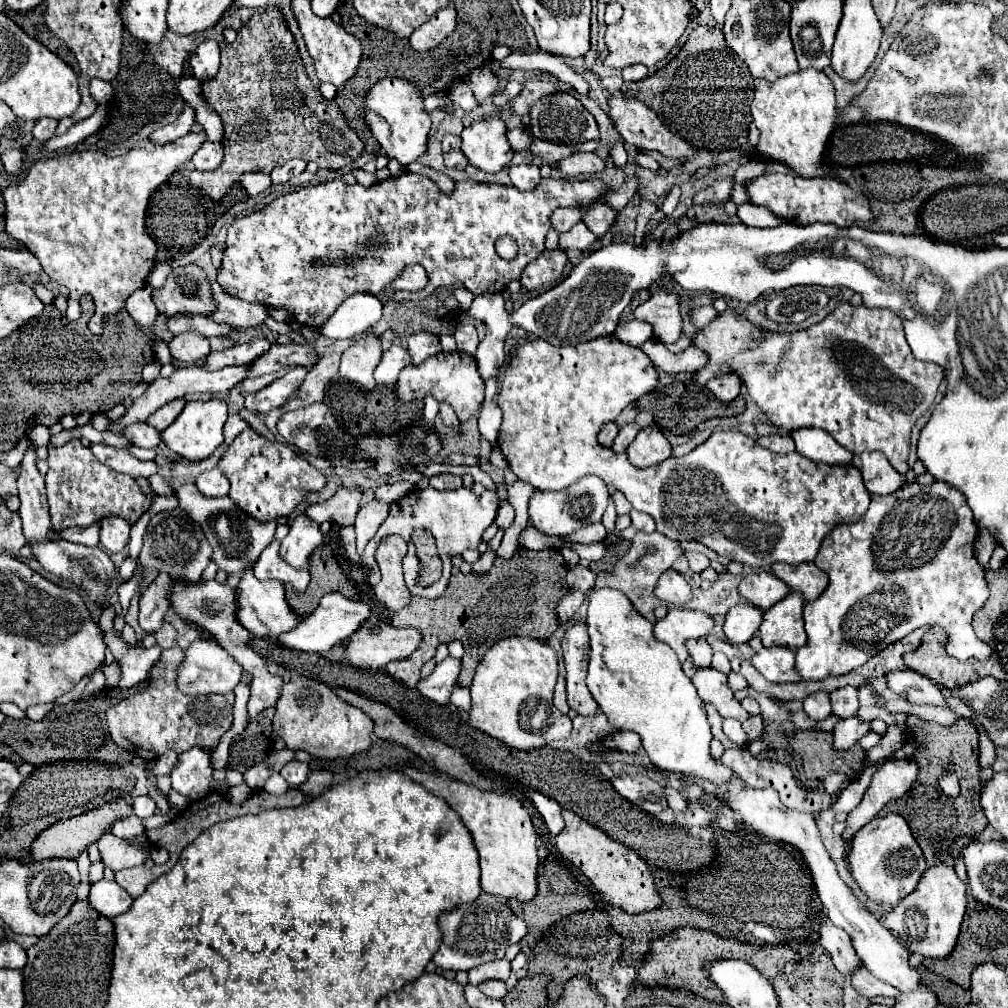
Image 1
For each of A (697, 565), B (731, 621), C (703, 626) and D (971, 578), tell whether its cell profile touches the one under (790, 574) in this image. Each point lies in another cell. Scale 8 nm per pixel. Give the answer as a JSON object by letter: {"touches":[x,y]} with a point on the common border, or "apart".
{"A":"apart","B":"apart","C":"apart","D":{"touches":[825,587]}}

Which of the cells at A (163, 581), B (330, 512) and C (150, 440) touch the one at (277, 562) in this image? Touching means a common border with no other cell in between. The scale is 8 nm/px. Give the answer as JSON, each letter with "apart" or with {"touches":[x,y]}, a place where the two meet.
{"A":"apart","B":"apart","C":"apart"}

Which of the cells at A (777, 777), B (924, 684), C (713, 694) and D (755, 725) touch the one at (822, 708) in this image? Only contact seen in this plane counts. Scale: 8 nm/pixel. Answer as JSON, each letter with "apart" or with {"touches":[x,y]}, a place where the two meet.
{"A":"apart","B":"apart","C":"apart","D":"apart"}

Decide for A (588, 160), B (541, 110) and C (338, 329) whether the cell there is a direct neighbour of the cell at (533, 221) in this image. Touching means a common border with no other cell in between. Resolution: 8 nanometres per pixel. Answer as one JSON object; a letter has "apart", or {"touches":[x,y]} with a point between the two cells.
{"A":{"touches":[577,177]},"B":"apart","C":{"touches":[345,301]}}

